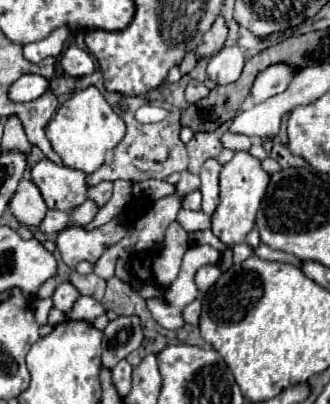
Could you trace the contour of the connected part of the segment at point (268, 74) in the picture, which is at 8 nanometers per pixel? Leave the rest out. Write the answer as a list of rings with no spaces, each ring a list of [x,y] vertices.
[[[285,63],[271,65],[271,67],[263,69],[257,75],[257,79],[253,83],[253,89],[251,89],[253,103],[263,103],[263,101],[267,101],[273,95],[283,93],[289,87],[293,77],[295,77],[295,71],[289,65],[285,65]]]

